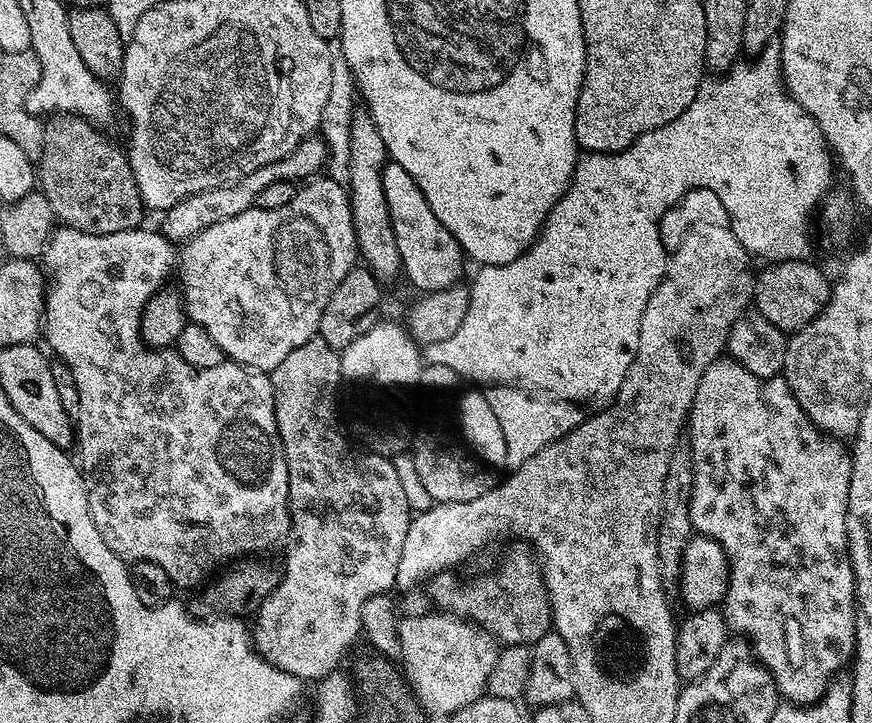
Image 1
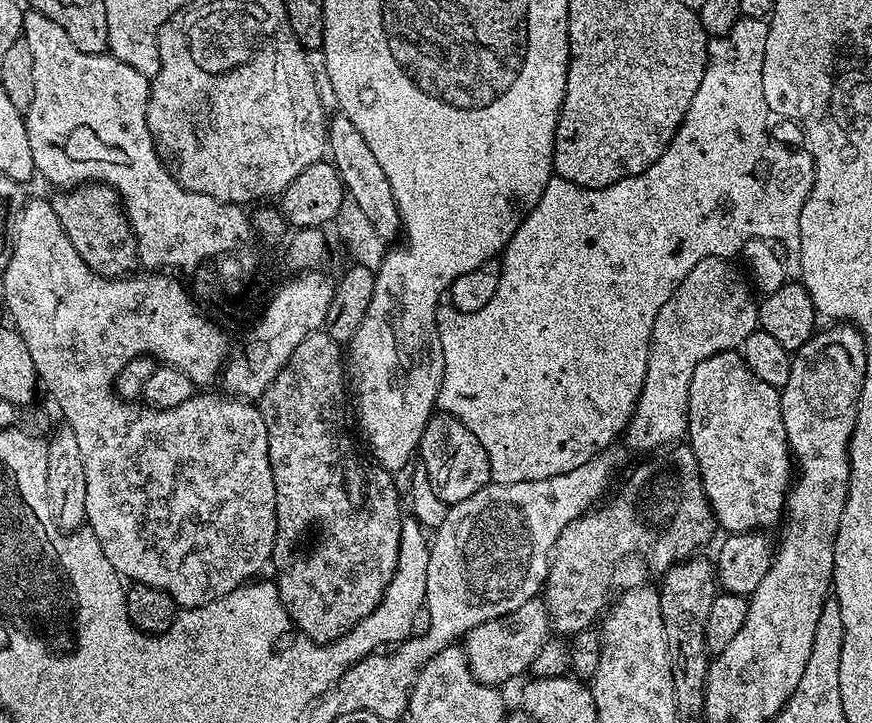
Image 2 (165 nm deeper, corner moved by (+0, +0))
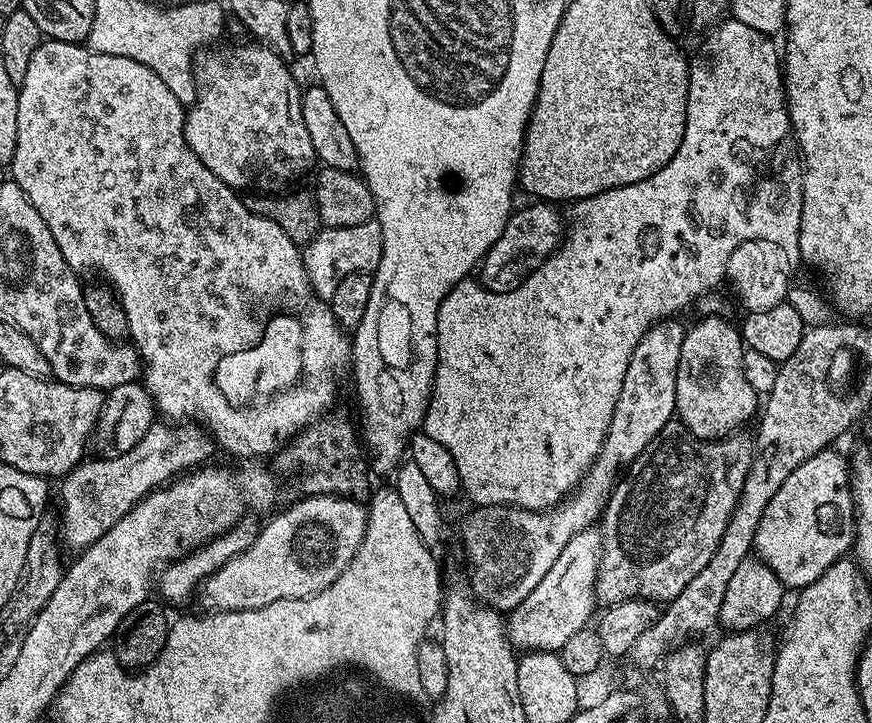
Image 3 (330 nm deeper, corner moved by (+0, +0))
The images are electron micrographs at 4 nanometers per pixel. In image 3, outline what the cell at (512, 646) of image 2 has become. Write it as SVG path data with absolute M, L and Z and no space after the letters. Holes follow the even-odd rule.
M595 527L584 528L566 546L562 554L554 561L554 566L546 573L546 578L522 598L522 602L513 608L507 617L508 641L513 649L526 652L559 653L566 641L578 634L578 630L589 627L588 620L598 608L596 599L596 579L600 569L600 533Z

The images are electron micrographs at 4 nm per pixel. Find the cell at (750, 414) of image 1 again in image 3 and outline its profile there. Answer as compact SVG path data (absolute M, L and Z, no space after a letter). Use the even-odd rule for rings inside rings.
M708 314L697 322L693 328L689 327L684 334L682 342L682 358L678 358L678 378L676 379L676 416L679 423L685 424L686 427L694 433L700 440L718 440L725 436L733 435L735 424L740 424L743 420L748 420L757 415L758 412L758 393L752 389L750 382L746 382L746 374L742 374L742 358L744 357L745 343L744 337L740 335L739 327L734 323L731 324L728 320L723 320L725 317L720 314Z

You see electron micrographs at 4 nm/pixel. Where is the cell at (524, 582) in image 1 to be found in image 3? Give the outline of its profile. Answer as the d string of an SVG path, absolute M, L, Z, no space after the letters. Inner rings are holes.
M673 422L662 426L650 446L628 465L612 489L598 524L600 533L600 569L596 579L596 599L601 605L627 600L672 600L694 579L694 574L710 562L730 514L740 497L740 487L752 465L754 444L739 434L718 440L700 440L685 424Z

